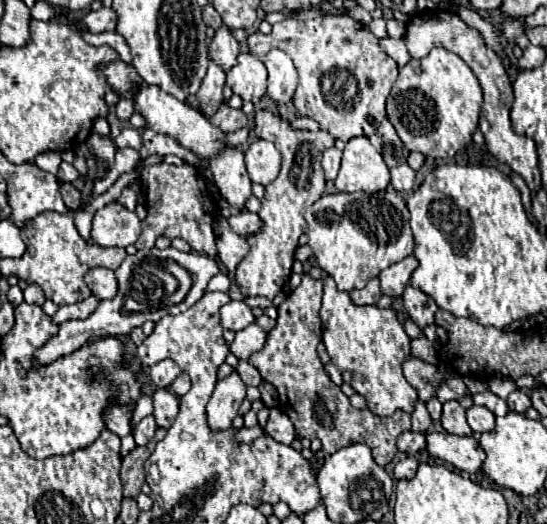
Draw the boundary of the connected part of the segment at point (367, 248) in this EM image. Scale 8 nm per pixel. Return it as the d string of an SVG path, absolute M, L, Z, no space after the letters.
M389 185L377 193L323 195L305 213L309 247L319 267L331 275L339 291L353 291L377 277L385 267L409 257L415 241L409 227L409 211L403 197Z

